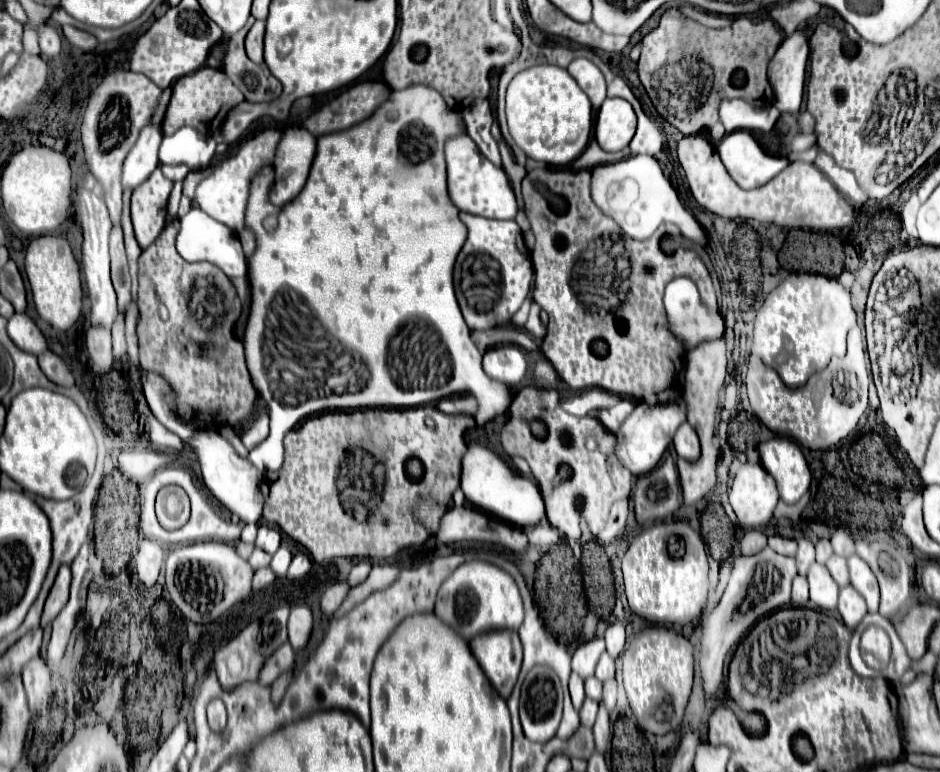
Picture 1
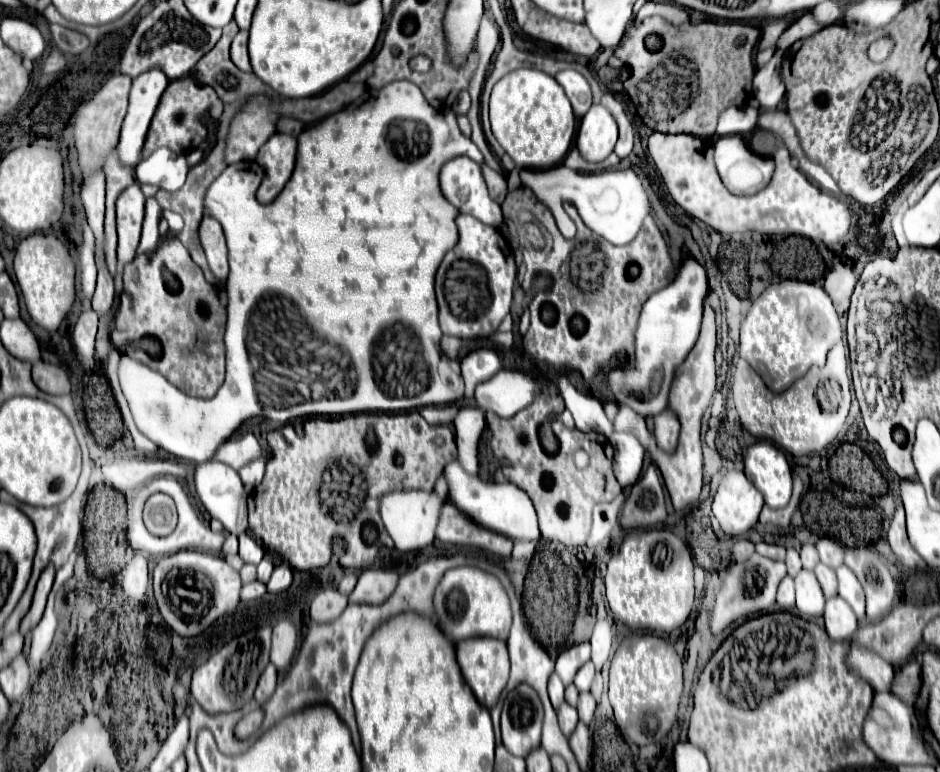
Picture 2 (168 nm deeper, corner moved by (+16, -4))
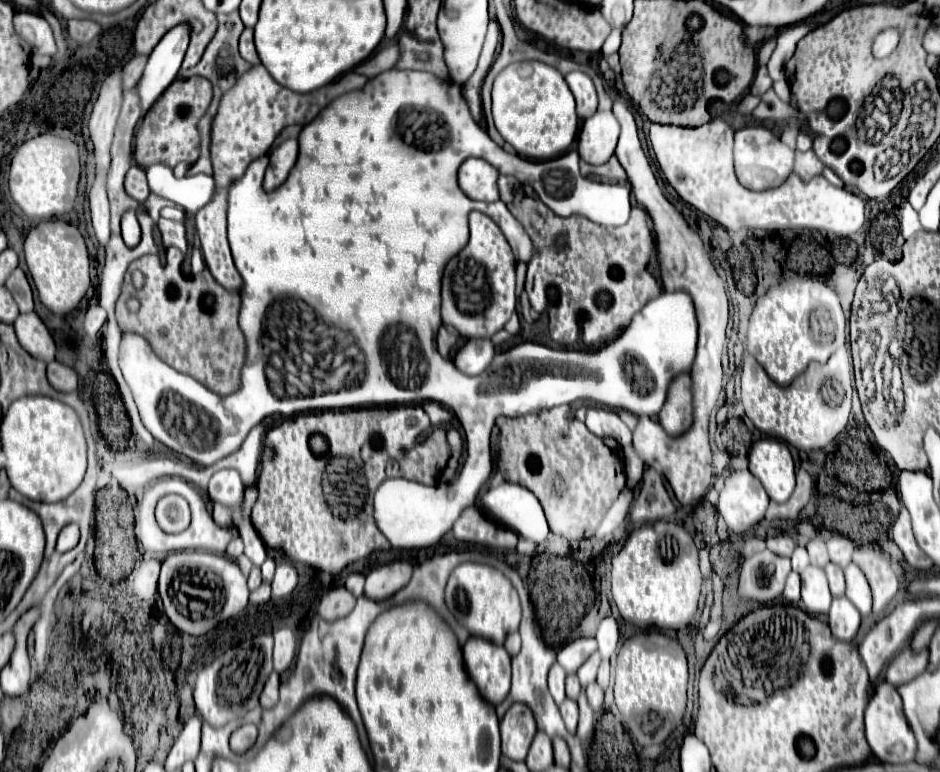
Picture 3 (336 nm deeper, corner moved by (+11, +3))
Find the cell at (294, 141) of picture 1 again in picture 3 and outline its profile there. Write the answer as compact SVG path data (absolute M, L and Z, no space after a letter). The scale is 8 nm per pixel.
M287 139L283 141L279 147L275 147L269 155L269 167L265 173L265 181L263 187L265 191L273 191L277 189L289 175L289 171L293 169L295 161L297 161L297 139Z

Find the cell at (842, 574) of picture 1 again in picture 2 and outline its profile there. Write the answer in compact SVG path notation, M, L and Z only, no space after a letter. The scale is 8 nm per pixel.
M818 564L814 568L814 572L816 572L816 578L818 578L820 586L822 586L824 596L826 598L834 598L838 594L836 592L836 572L830 566L826 566L826 564Z

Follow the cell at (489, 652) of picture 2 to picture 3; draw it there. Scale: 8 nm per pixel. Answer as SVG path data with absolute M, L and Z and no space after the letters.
M469 637L463 645L463 657L481 697L491 705L499 705L511 685L511 657L507 649L481 637Z

